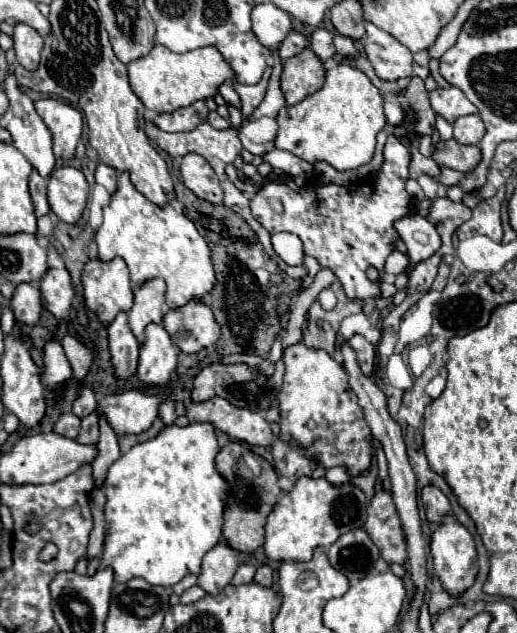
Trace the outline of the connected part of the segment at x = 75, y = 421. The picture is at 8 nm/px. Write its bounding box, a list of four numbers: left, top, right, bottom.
[54,412,80,438]

